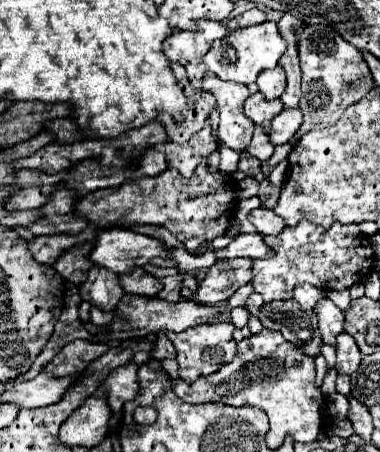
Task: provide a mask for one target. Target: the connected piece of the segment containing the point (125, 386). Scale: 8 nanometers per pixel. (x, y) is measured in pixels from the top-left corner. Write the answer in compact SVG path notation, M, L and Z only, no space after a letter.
M137 363L123 365L119 369L113 369L109 379L105 381L105 387L109 389L109 405L113 407L111 411L117 413L121 411L123 403L133 401L135 395L139 393L139 377L137 377Z

